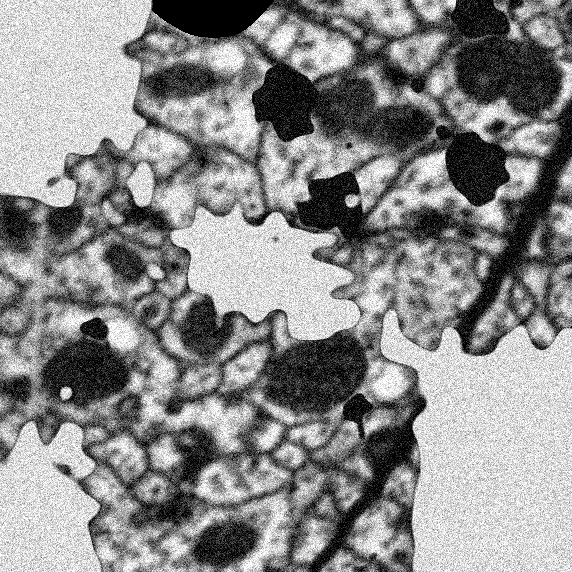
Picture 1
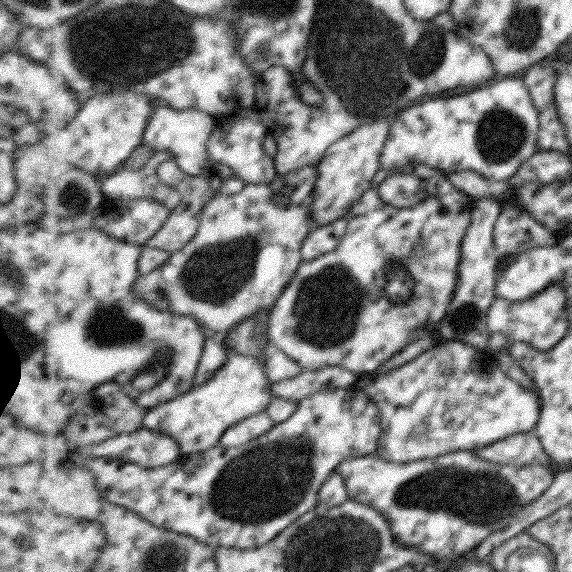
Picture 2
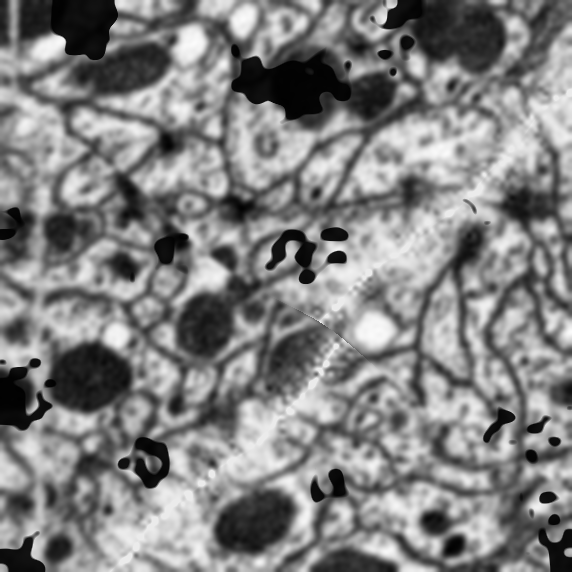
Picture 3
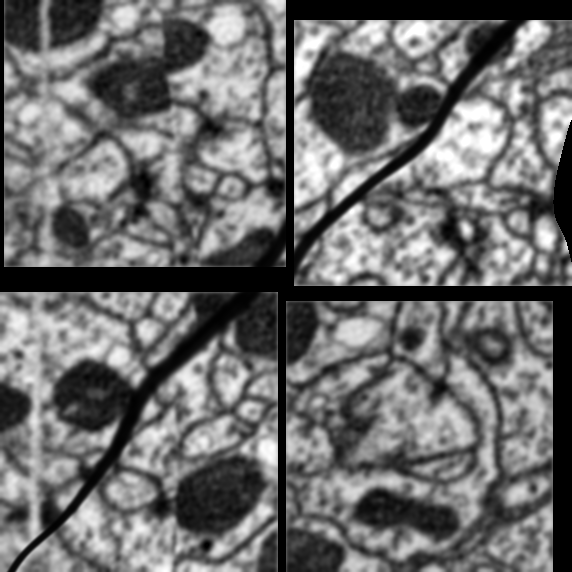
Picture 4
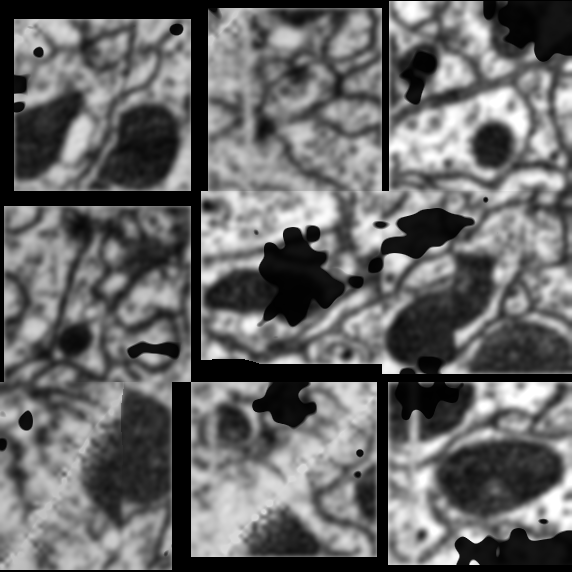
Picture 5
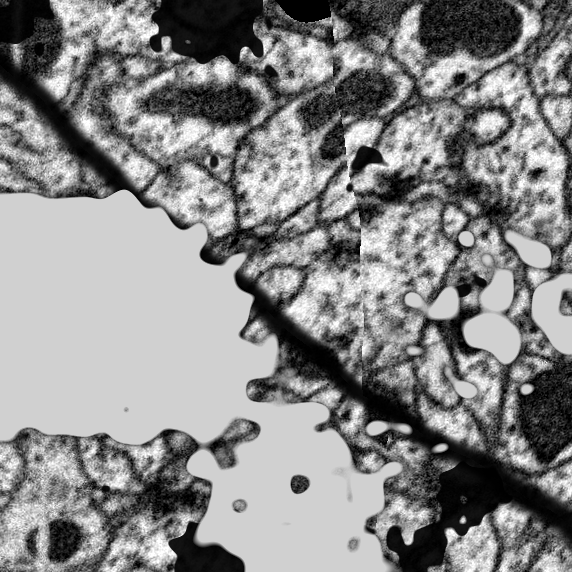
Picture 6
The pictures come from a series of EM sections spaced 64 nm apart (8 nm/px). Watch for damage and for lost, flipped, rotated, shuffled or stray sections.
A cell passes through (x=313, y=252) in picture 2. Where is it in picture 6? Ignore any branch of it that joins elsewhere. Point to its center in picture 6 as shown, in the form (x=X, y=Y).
(x=273, y=289)

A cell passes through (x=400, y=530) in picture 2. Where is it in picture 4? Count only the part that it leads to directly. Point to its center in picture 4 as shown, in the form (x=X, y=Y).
(x=383, y=510)

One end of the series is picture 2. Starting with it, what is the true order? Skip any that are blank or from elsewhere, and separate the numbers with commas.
2, 5, 4, 3, 1, 6

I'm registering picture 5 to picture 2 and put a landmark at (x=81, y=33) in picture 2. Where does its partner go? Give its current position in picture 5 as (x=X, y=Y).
(x=440, y=466)

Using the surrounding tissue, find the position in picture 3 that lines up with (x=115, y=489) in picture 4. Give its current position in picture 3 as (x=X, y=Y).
(x=141, y=493)

